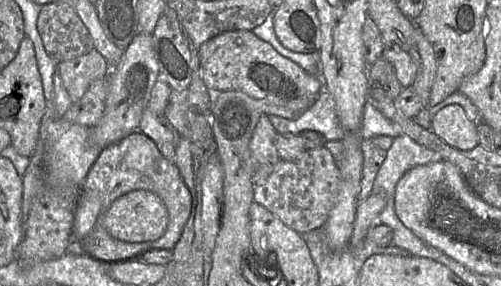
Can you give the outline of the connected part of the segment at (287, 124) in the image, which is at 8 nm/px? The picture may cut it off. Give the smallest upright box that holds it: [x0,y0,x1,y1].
[268,89,347,141]

